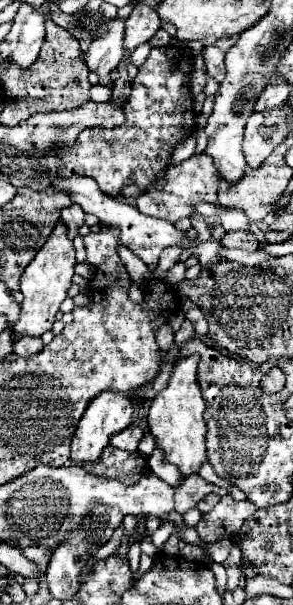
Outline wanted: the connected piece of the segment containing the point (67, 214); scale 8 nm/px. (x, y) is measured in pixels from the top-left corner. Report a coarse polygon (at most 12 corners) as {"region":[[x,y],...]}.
{"region":[[78,205],[62,209],[62,223],[74,239],[84,225],[84,211]]}

